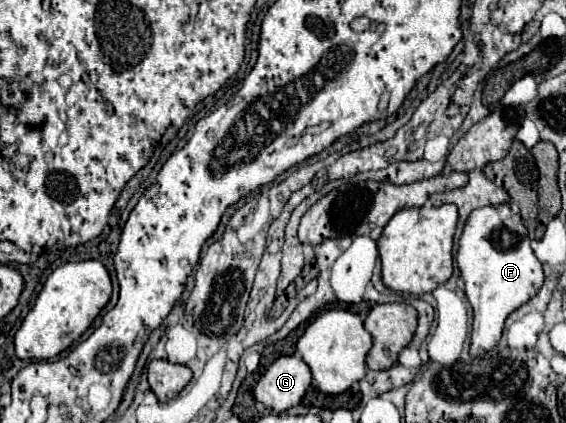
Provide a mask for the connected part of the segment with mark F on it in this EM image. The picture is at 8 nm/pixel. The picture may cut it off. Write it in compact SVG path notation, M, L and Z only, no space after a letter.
M508 204L484 206L470 214L460 238L456 264L466 284L466 298L474 312L470 356L476 358L498 346L506 318L538 294L544 282L544 270L530 248L530 238L522 218L514 214Z

